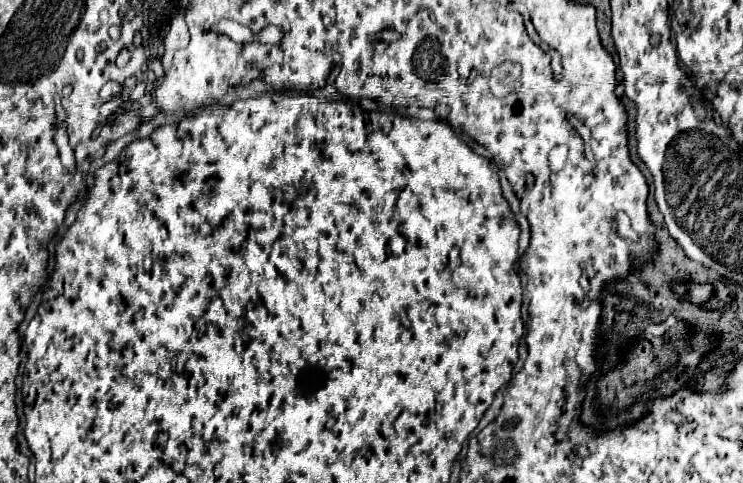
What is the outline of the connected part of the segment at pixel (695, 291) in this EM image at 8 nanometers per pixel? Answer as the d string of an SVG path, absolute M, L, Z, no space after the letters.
M688 284L688 296L692 298L692 302L698 302L698 304L704 304L710 298L712 290L714 288L710 284L696 284L696 286Z

